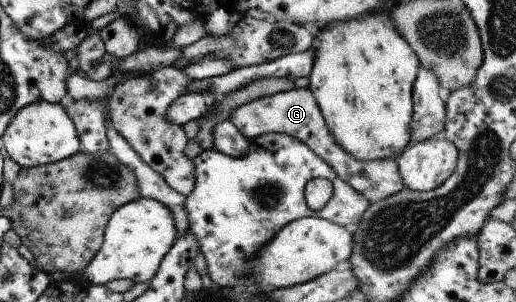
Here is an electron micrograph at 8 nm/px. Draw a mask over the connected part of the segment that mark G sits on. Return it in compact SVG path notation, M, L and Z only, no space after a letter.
M295 86L291 90L257 98L242 104L231 112L229 120L248 139L263 134L281 133L303 142L305 146L309 147L309 150L313 151L313 154L317 154L323 162L327 162L341 180L350 184L358 193L363 194L370 203L393 196L393 194L401 192L406 187L401 180L396 158L358 161L337 144L337 140L331 134L331 130L329 130L317 106L315 95L309 87L299 88Z

